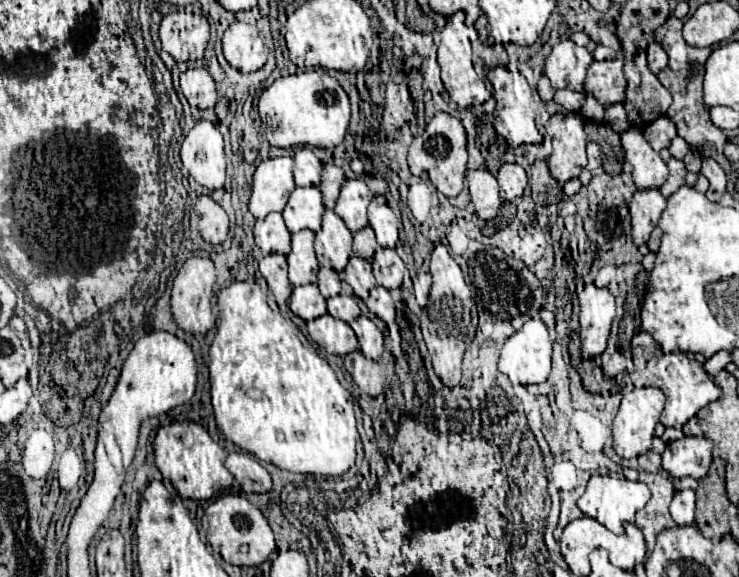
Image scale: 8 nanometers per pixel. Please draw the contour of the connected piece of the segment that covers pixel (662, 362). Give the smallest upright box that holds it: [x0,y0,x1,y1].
[632,332,722,428]

